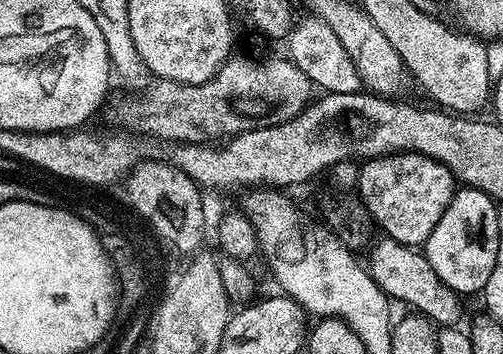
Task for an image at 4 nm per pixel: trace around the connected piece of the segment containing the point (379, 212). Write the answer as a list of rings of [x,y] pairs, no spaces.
[[[394,152],[390,156],[368,158],[359,165],[360,179],[358,195],[364,205],[372,212],[373,221],[378,225],[385,237],[396,240],[400,244],[409,246],[422,246],[430,238],[430,230],[438,226],[438,218],[450,206],[452,195],[458,191],[458,181],[452,171],[442,162],[417,152]]]

